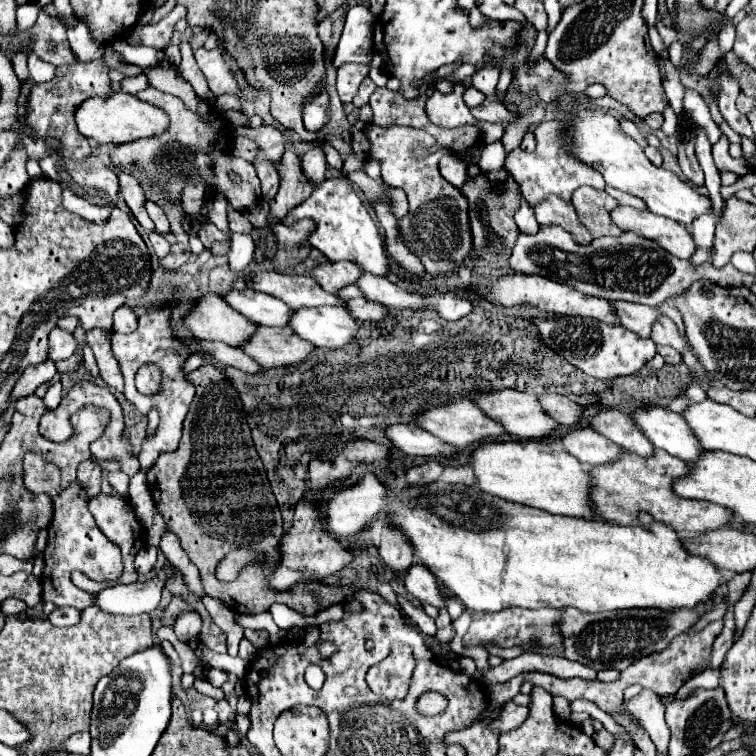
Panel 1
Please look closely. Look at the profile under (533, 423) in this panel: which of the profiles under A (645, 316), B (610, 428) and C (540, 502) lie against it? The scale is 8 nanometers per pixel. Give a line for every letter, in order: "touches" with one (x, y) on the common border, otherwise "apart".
A: apart
B: apart
C: touches (534, 439)

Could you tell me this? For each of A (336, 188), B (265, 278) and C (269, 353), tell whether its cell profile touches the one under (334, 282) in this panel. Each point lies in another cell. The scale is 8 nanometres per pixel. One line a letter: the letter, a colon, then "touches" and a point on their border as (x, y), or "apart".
A: touches (349, 262)
B: touches (321, 286)
C: apart

